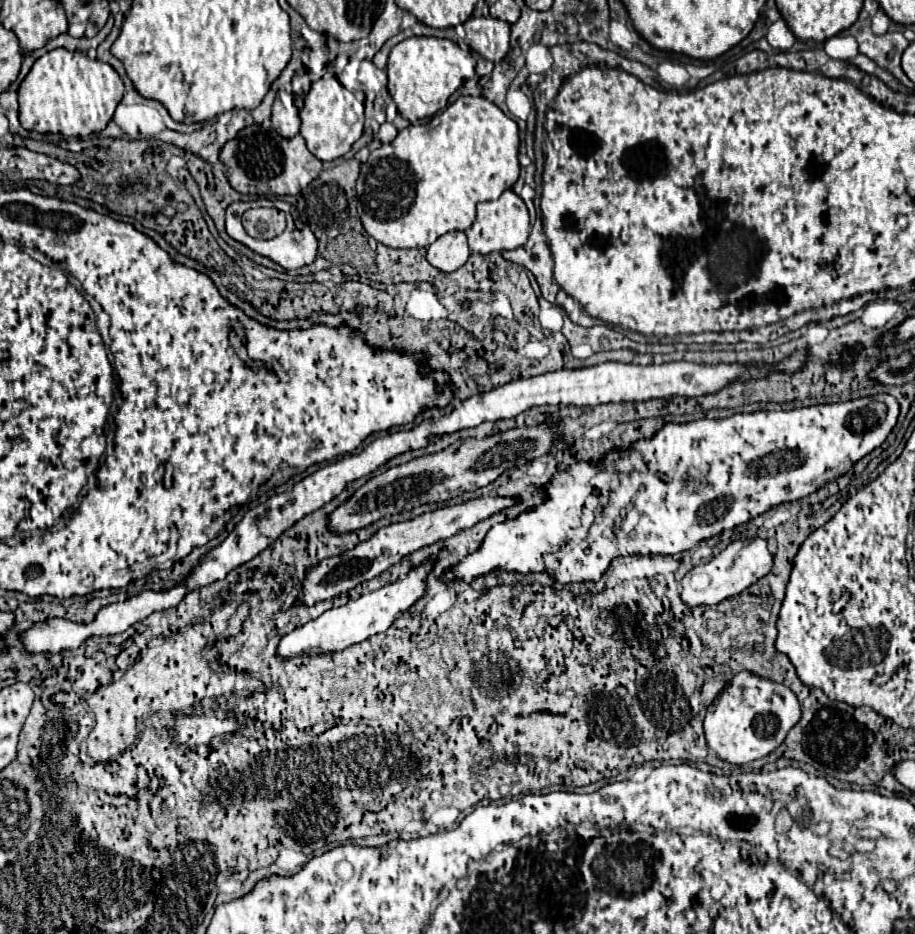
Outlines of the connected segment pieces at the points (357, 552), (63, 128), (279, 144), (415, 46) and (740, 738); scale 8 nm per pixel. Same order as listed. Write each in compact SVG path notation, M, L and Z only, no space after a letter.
M486 495L486 497L476 497L470 499L462 505L454 505L454 507L442 507L430 513L422 513L414 519L408 521L400 521L400 523L392 523L386 525L382 529L378 529L368 541L362 541L360 545L356 545L350 551L344 551L340 555L334 557L326 557L324 561L320 561L320 565L316 565L316 569L308 569L304 581L302 581L302 595L298 599L298 603L302 605L314 605L318 601L326 601L332 599L344 591L354 589L356 585L380 575L382 571L386 571L388 567L396 565L402 557L410 555L412 551L432 545L436 541L448 539L452 535L456 535L462 529L468 529L472 525L476 525L478 521L490 517L496 511L502 511L504 507L514 505L516 499L504 499L498 495Z
M52 49L32 65L30 73L20 83L19 121L24 129L36 133L86 137L106 129L122 95L122 79L108 63L92 61L82 51Z
M260 125L246 127L228 141L220 153L230 185L244 195L298 195L322 171L322 161L316 159L304 143L302 135L284 139L274 131L264 131Z
M408 37L392 47L388 57L388 93L392 95L398 113L412 121L432 117L442 111L448 97L464 83L466 77L474 77L474 65L470 51L462 51L454 41L440 37Z
M742 671L734 675L734 679L722 691L720 699L716 699L712 711L706 713L704 735L710 751L714 751L722 761L742 765L762 759L778 749L798 719L800 705L788 687L756 677L750 671Z

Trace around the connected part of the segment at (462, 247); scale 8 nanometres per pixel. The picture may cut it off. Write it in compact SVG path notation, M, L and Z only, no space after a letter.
M454 231L438 237L426 253L426 259L430 265L444 273L452 273L458 267L462 267L470 257L470 249L466 243L466 233Z

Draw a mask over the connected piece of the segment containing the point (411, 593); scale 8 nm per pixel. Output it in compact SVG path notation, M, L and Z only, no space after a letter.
M426 561L422 565L418 565L416 569L412 569L404 579L398 579L390 585L384 585L378 591L372 593L364 593L354 601L348 601L342 607L334 607L324 611L318 619L308 621L302 627L296 627L292 633L284 635L276 647L276 655L280 659L290 659L290 657L298 657L298 655L320 655L320 653L334 653L334 651L342 651L350 645L362 643L364 639L386 631L398 613L404 613L406 609L410 609L424 593L426 593L426 583L424 577L426 573L432 571L432 563Z

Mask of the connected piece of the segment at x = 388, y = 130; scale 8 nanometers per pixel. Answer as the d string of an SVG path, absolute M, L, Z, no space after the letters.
M382 123L382 125L380 125L378 139L380 139L382 143L390 143L396 135L398 135L398 131L396 131L396 127L394 127L392 123Z

